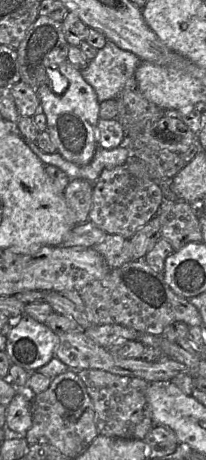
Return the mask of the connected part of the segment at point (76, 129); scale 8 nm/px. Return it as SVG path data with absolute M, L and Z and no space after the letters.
M68 60L58 66L59 72L67 79L68 86L61 94L53 91L52 86L43 84L36 89L40 100L40 110L47 117L47 131L66 160L77 165L87 165L93 159L98 147L98 121L100 102L93 87L83 78L81 71Z

